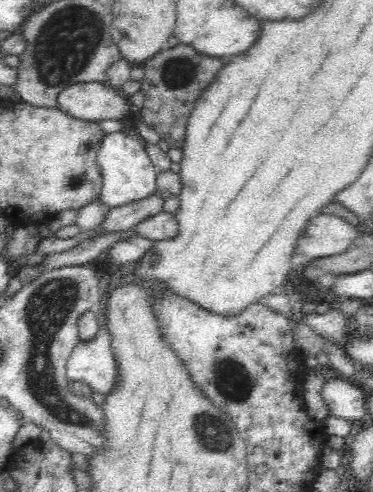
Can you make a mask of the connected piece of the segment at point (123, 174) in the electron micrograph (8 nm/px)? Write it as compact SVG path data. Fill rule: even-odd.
M128 132L105 133L96 159L101 172L100 198L104 205L118 207L155 193L158 172L150 162L143 145Z

